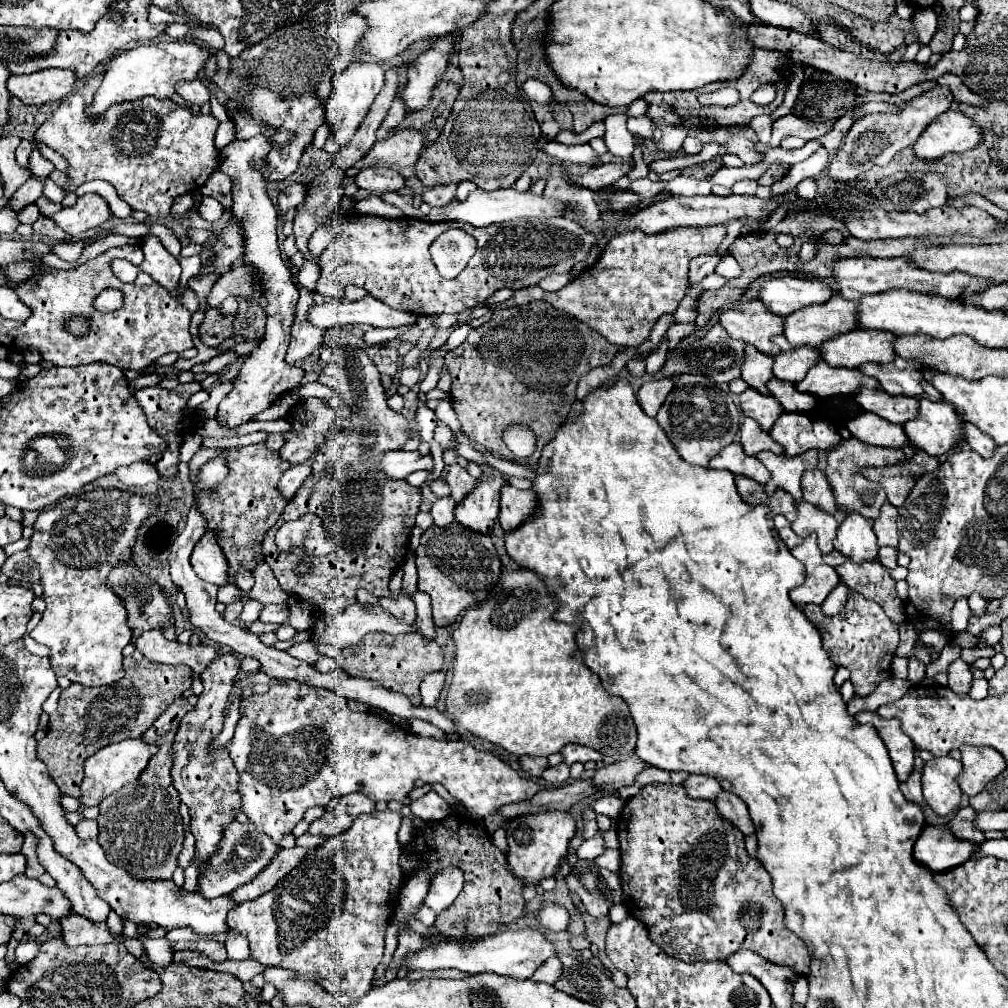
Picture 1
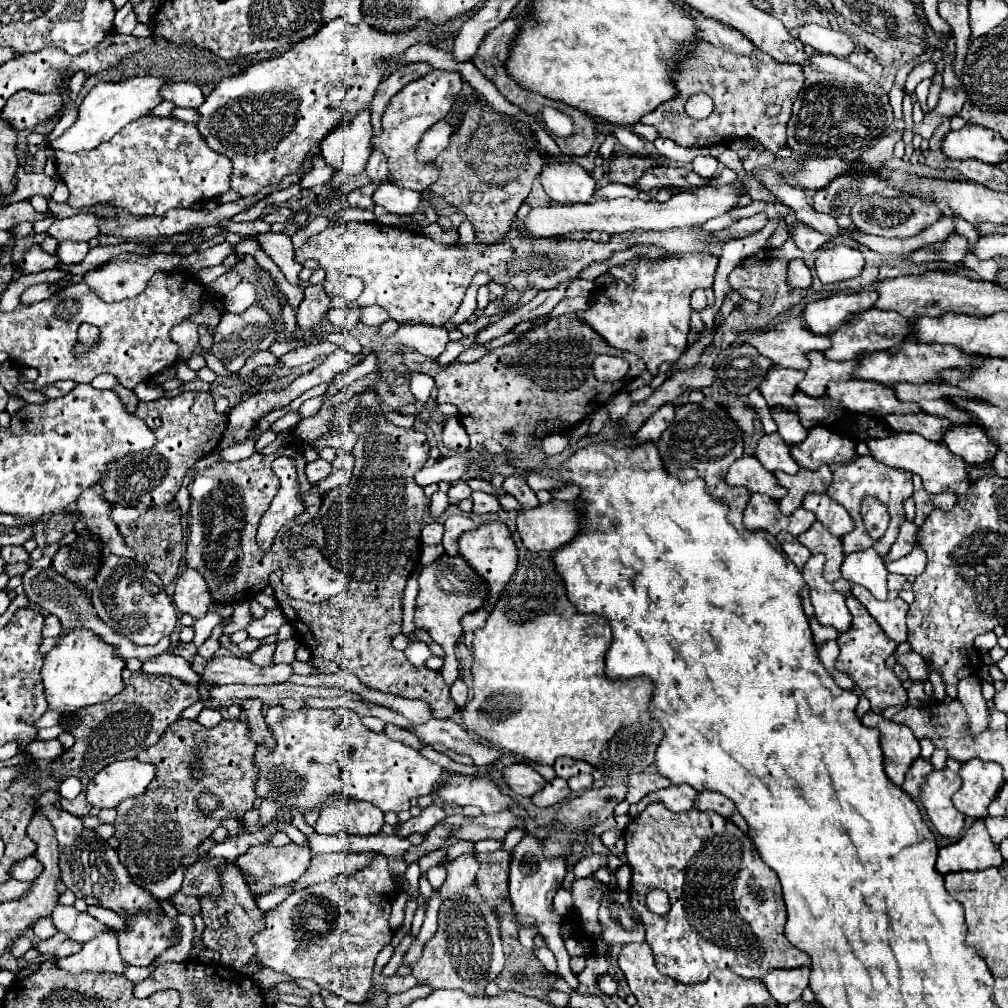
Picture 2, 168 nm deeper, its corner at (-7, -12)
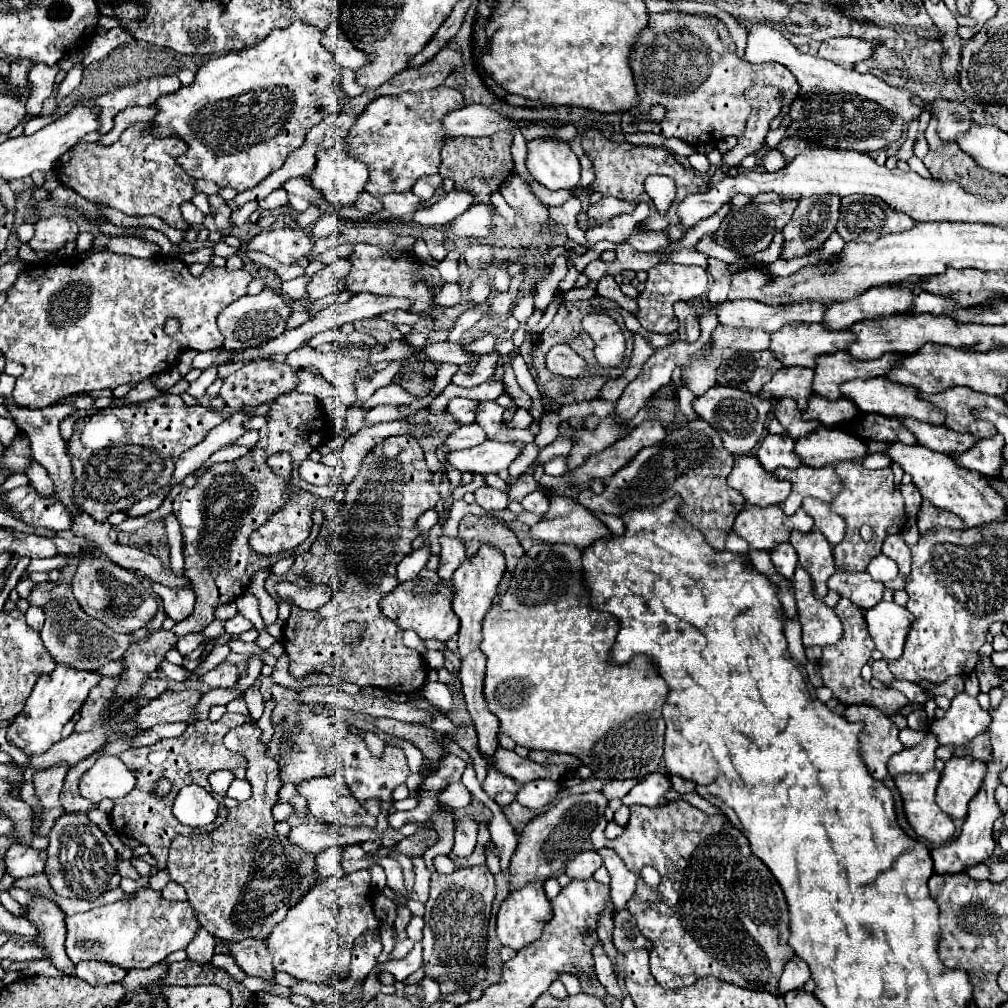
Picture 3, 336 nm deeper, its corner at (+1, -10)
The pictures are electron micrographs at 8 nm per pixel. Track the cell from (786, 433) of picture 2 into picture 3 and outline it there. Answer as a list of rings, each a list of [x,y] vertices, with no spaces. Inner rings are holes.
[[[792,398],[778,400],[776,406],[774,406],[774,416],[784,426],[784,430],[788,432],[788,436],[792,440],[806,436],[820,426],[820,422],[804,422],[802,416],[800,416],[800,410],[798,410],[798,406]]]

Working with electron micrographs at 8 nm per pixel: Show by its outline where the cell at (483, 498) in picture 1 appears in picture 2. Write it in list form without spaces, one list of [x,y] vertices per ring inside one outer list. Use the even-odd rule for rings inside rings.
[[[488,522],[488,524],[482,524],[478,526],[476,530],[472,532],[466,532],[462,538],[460,538],[460,556],[464,556],[470,564],[470,568],[474,568],[474,572],[478,572],[478,576],[482,576],[484,584],[488,586],[488,600],[484,604],[484,608],[478,608],[474,610],[472,614],[464,616],[462,618],[462,628],[464,628],[464,644],[466,648],[470,648],[472,644],[472,638],[474,638],[474,630],[476,628],[482,628],[482,624],[486,624],[486,616],[490,616],[494,604],[496,604],[496,598],[504,592],[506,584],[510,582],[510,578],[514,576],[514,570],[516,570],[516,546],[514,546],[514,540],[506,528],[506,524],[502,522]]]

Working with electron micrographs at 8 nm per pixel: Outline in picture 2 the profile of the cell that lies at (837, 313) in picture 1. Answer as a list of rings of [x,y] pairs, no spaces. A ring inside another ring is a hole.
[[[870,308],[862,314],[856,314],[852,320],[844,322],[834,334],[830,334],[828,338],[832,340],[832,348],[826,350],[824,354],[828,360],[854,360],[854,358],[862,358],[870,352],[890,350],[906,340],[906,320],[908,318],[900,316],[898,312]]]

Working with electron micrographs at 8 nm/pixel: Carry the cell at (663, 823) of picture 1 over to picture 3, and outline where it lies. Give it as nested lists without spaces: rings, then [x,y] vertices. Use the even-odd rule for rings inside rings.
[[[672,800],[666,806],[662,806],[662,808],[632,806],[630,808],[630,820],[624,826],[624,832],[618,838],[610,840],[610,846],[608,848],[612,848],[624,860],[624,864],[632,872],[640,872],[642,866],[650,864],[660,874],[660,884],[656,888],[648,886],[644,880],[638,880],[636,892],[634,892],[634,896],[628,902],[628,910],[630,910],[630,914],[636,916],[636,922],[638,922],[640,932],[650,940],[650,950],[648,950],[650,952],[650,970],[652,970],[652,976],[658,980],[658,984],[662,988],[690,986],[690,984],[694,984],[702,976],[716,976],[716,978],[722,978],[722,980],[726,980],[730,984],[746,986],[746,988],[752,988],[752,990],[756,988],[756,990],[766,990],[766,992],[772,992],[772,994],[778,992],[778,978],[782,974],[782,968],[794,956],[794,950],[790,950],[790,944],[788,944],[788,906],[784,902],[784,892],[780,890],[776,878],[770,874],[770,870],[764,866],[764,862],[758,860],[750,852],[750,846],[748,846],[746,836],[738,828],[734,828],[724,814],[708,816],[708,814],[700,812],[698,808],[694,808],[692,804],[684,802],[684,800]]]

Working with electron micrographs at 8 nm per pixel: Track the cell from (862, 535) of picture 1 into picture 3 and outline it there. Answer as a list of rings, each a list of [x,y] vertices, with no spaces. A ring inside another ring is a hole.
[[[836,570],[828,578],[828,588],[836,590],[840,596],[850,598],[862,610],[876,606],[882,600],[884,592],[884,584],[872,580],[868,572],[848,572],[848,570]]]

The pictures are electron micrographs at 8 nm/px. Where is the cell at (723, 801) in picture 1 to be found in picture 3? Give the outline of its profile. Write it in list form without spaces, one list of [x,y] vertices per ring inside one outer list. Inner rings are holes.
[[[670,776],[670,780],[672,780],[672,788],[678,794],[690,794],[690,792],[696,790],[694,782],[690,782],[690,780],[682,780],[682,778],[676,778],[676,776]]]

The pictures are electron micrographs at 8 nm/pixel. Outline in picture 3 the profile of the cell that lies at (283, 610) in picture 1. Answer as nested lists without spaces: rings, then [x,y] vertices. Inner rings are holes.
[[[234,616],[234,618],[230,618],[228,622],[226,622],[226,632],[228,634],[242,634],[242,632],[246,632],[246,630],[252,630],[254,628],[254,624],[250,622],[250,620],[246,620],[244,616]]]

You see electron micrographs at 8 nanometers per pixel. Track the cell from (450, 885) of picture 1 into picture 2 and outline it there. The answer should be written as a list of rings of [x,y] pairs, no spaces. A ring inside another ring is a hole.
[[[466,852],[462,856],[458,856],[456,860],[444,864],[444,868],[448,870],[448,878],[442,884],[440,892],[442,898],[452,896],[454,892],[460,892],[462,888],[474,884],[476,880],[476,872],[478,872],[478,858],[476,852]]]

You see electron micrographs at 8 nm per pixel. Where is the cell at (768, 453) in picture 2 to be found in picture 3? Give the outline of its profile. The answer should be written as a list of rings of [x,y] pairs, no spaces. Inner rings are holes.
[[[768,434],[756,452],[756,458],[764,466],[766,472],[774,472],[776,468],[798,468],[802,462],[798,462],[798,456],[794,454],[794,440],[788,436],[772,436]]]

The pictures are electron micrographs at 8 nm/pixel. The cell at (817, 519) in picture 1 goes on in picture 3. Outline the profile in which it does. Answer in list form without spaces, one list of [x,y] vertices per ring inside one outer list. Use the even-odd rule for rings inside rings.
[[[794,530],[790,536],[790,544],[798,552],[798,564],[804,566],[812,576],[816,586],[816,596],[824,598],[828,592],[826,580],[836,570],[830,542],[818,530],[812,530],[808,534]]]

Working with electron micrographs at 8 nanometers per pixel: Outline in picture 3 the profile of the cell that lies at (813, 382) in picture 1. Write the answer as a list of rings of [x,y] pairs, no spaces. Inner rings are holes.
[[[884,376],[870,378],[870,380],[850,380],[840,384],[840,392],[844,398],[852,400],[860,412],[864,414],[882,414],[882,416],[912,416],[920,422],[930,422],[930,424],[944,424],[944,416],[938,408],[934,408],[930,402],[918,398],[918,390],[910,386],[902,386],[896,382],[890,382]]]

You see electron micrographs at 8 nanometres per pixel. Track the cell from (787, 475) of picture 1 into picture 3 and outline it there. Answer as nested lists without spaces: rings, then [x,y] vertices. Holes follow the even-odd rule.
[[[802,464],[796,470],[778,468],[774,472],[774,476],[780,478],[780,480],[792,482],[792,494],[782,504],[782,510],[788,516],[794,514],[800,508],[802,498],[806,498],[806,496],[814,496],[822,502],[832,502],[838,496],[838,490],[842,486],[840,478],[834,474],[832,466],[810,468],[810,466]]]

